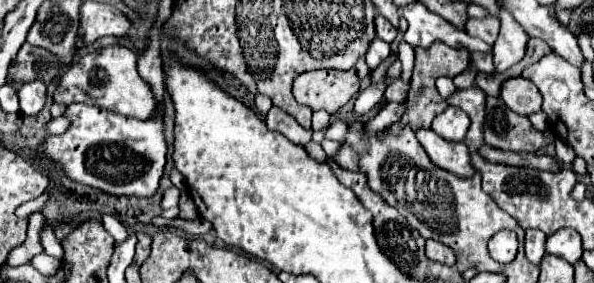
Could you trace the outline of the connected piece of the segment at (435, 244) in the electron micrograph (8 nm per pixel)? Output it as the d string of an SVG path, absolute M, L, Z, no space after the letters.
M427 241L427 257L433 259L433 261L439 261L439 263L445 263L445 265L455 265L455 253L451 247L439 243L439 241Z

